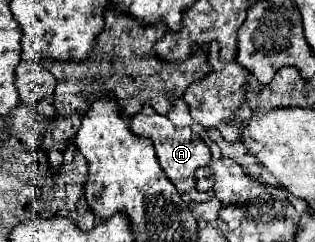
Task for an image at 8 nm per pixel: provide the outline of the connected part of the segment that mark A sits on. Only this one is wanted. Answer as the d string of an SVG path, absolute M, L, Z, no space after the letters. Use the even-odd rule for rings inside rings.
M144 106L138 114L132 116L130 130L136 136L144 136L144 138L152 140L162 170L166 172L168 180L178 188L180 194L188 194L192 188L196 188L194 172L200 166L206 166L210 162L210 148L208 148L208 144L204 140L196 138L190 128L176 128L166 116L156 114L156 110L152 110L150 106Z

